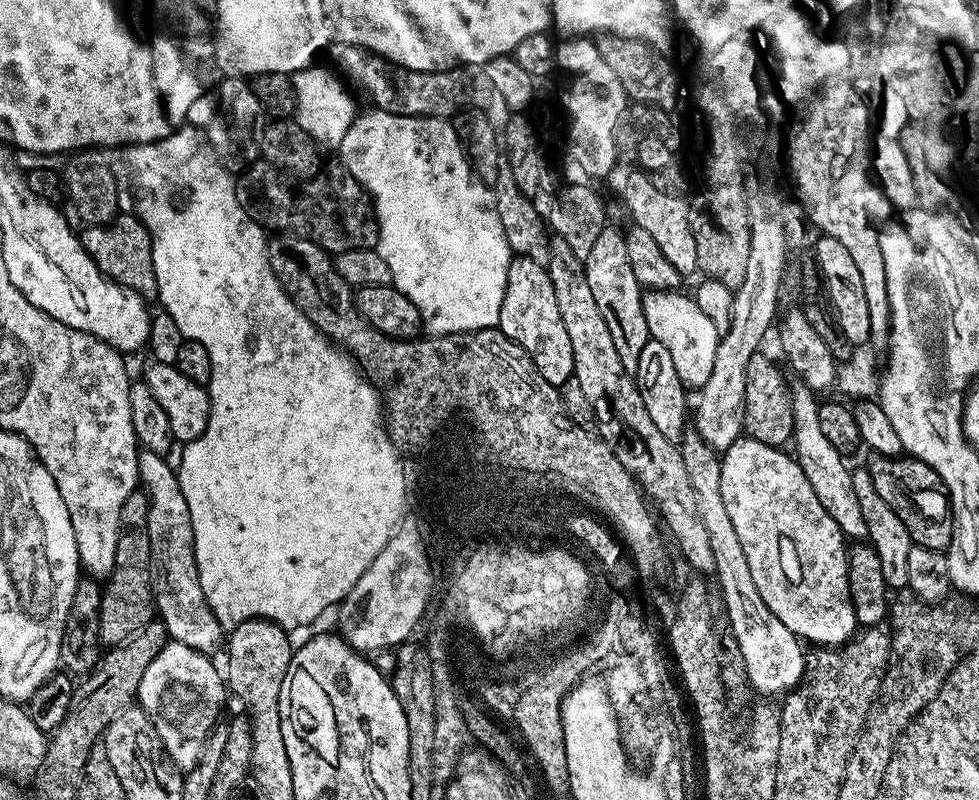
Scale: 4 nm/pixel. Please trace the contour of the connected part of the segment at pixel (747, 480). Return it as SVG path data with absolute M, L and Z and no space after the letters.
M741 438L732 443L722 453L722 498L726 502L726 511L730 514L730 522L734 522L734 530L738 530L738 539L742 541L742 551L746 554L746 563L750 565L750 574L754 577L754 586L758 586L758 594L762 594L762 602L770 606L774 618L786 626L801 641L812 646L839 646L848 643L857 631L854 606L850 602L850 590L848 589L848 548L844 531L826 514L822 502L818 502L818 494L814 494L814 486L806 482L806 474L802 474L802 466L796 461L795 455L789 454L784 448L771 448L762 442L751 438Z

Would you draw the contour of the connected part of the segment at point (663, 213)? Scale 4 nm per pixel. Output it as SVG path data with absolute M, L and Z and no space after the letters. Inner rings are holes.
M632 172L624 180L624 204L628 207L631 223L642 226L642 230L654 238L658 250L666 257L666 262L678 270L681 277L688 278L697 271L698 249L694 246L694 234L688 217L688 204L681 197L658 190L655 179L644 172Z

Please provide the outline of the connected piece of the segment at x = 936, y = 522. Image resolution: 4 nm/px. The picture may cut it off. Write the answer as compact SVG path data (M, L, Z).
M907 454L899 456L873 455L871 459L872 461L867 461L866 467L870 478L874 478L874 490L878 490L878 494L882 494L883 500L886 501L886 506L890 506L890 510L894 510L894 514L898 514L898 518L902 518L912 543L926 546L926 550L947 553L952 541L952 501L948 498L948 491L944 489L942 478L938 478L936 471L930 466L926 466L926 462Z

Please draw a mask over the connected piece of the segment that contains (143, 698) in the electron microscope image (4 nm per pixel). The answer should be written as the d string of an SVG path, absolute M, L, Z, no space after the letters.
M169 639L158 650L150 666L146 666L146 674L142 674L142 682L136 691L138 706L150 718L165 756L180 770L195 766L204 741L217 727L216 719L224 708L226 680L221 669L219 672L208 659L205 653Z

